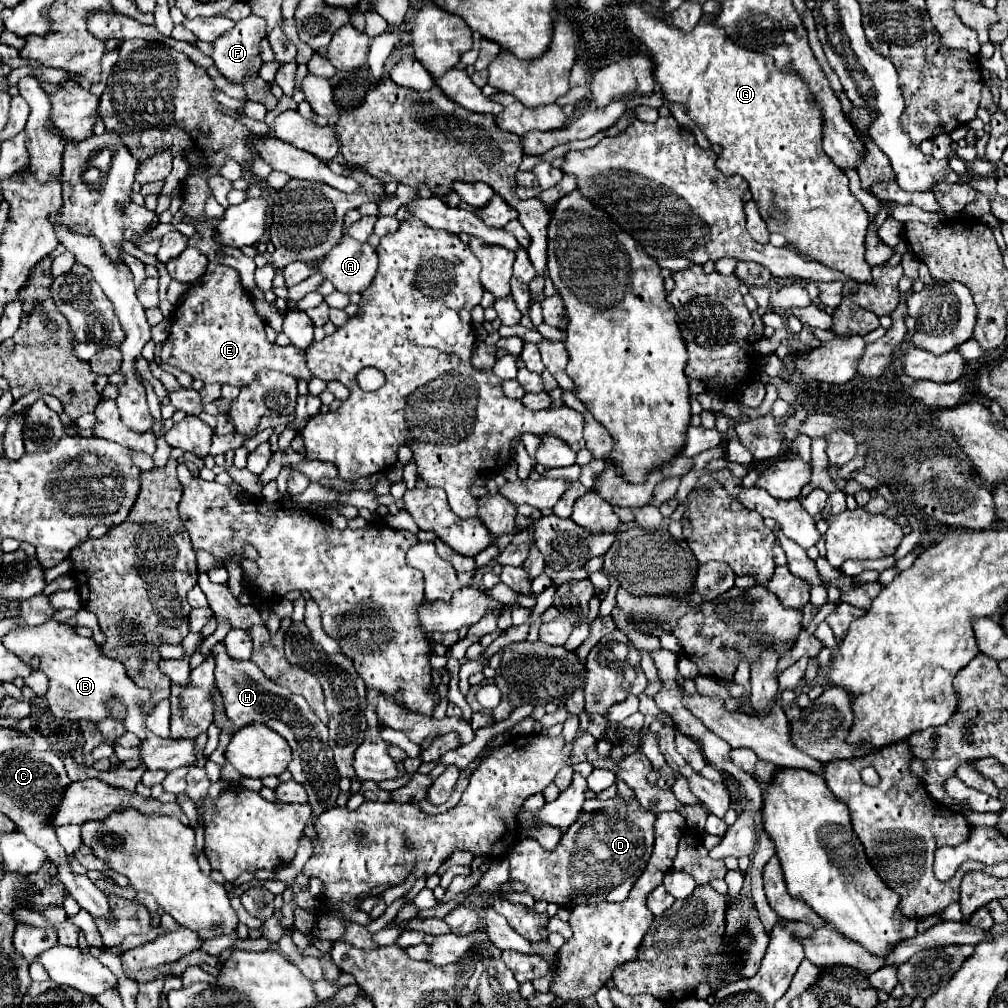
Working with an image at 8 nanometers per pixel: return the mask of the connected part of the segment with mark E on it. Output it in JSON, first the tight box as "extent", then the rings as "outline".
{"extent":[160,263,312,387],"outline":[[[216,263],[208,265],[202,281],[196,285],[190,285],[184,299],[178,303],[174,317],[172,317],[172,331],[160,351],[160,359],[164,363],[188,373],[192,379],[200,379],[204,383],[220,383],[220,385],[228,383],[228,385],[236,385],[236,387],[244,387],[246,383],[250,383],[260,369],[282,371],[296,379],[302,377],[306,381],[312,377],[312,373],[306,367],[304,351],[300,351],[296,347],[278,347],[278,345],[268,343],[268,339],[264,335],[264,321],[254,309],[252,295],[242,287],[238,271],[232,267],[226,267],[226,265],[216,265]]]}

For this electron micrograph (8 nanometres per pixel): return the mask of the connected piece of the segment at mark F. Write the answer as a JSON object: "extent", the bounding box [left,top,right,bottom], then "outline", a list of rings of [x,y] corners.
{"extent":[212,15,266,83],"outline":[[[248,15],[238,21],[232,31],[212,43],[212,61],[220,75],[230,83],[244,83],[248,75],[254,79],[262,67],[260,41],[266,37],[266,19]]]}

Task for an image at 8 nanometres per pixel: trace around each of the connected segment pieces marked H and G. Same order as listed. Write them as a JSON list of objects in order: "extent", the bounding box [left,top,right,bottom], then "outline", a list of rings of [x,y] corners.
[{"extent":[210,643,340,819],"outline":[[[218,643],[212,649],[212,657],[216,659],[216,673],[214,673],[216,683],[224,697],[226,715],[234,723],[234,729],[220,731],[220,743],[218,743],[216,751],[210,755],[210,761],[214,761],[222,771],[222,767],[226,765],[226,759],[222,753],[224,753],[224,747],[228,745],[228,739],[234,735],[234,731],[244,725],[262,723],[262,725],[274,729],[276,733],[280,733],[292,747],[292,761],[288,765],[288,771],[292,773],[292,777],[298,783],[304,785],[304,789],[308,793],[308,805],[312,807],[312,819],[318,819],[324,811],[336,807],[336,797],[340,793],[340,789],[338,789],[340,775],[334,765],[332,749],[328,745],[328,727],[310,711],[306,699],[300,695],[294,695],[286,687],[280,687],[280,685],[272,683],[270,679],[266,679],[264,673],[252,661],[230,659],[226,655],[226,647],[222,643]]]},{"extent":[626,3,872,283],"outline":[[[630,3],[626,5],[626,25],[654,55],[654,75],[664,89],[664,97],[670,103],[684,105],[706,139],[722,147],[716,167],[724,171],[724,175],[740,175],[746,179],[768,231],[784,235],[788,245],[808,259],[842,271],[856,283],[872,283],[872,267],[864,259],[868,213],[850,193],[848,177],[822,151],[822,119],[810,99],[808,85],[794,71],[776,71],[774,59],[768,59],[768,55],[736,47],[714,23],[700,21],[692,33],[684,33],[670,21],[644,13],[640,3]]]}]

